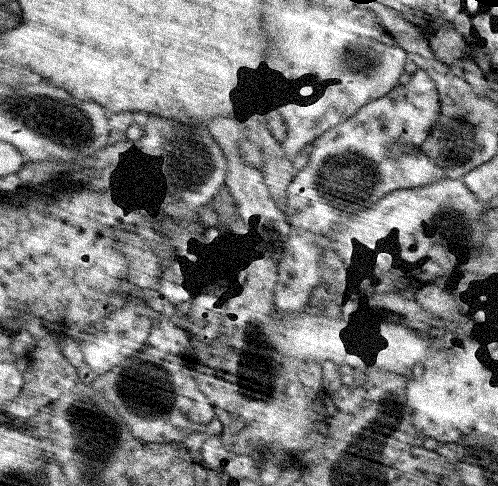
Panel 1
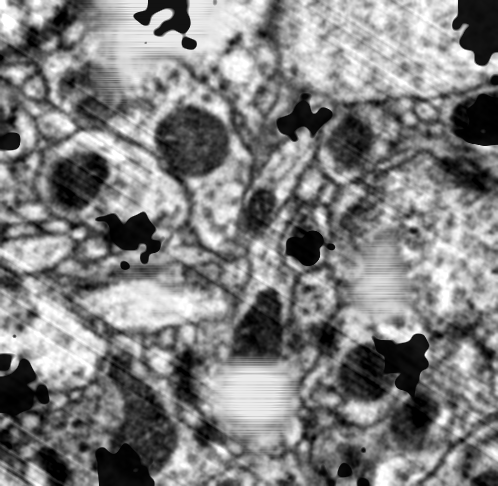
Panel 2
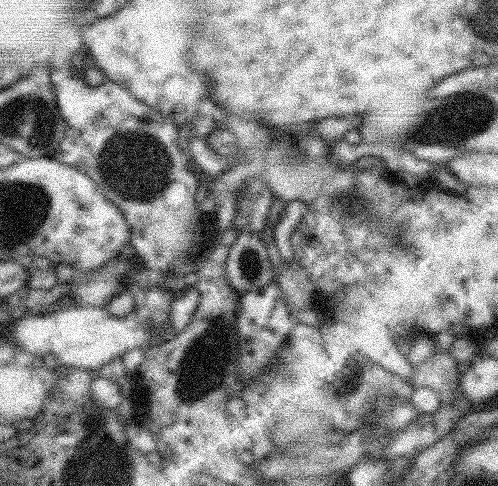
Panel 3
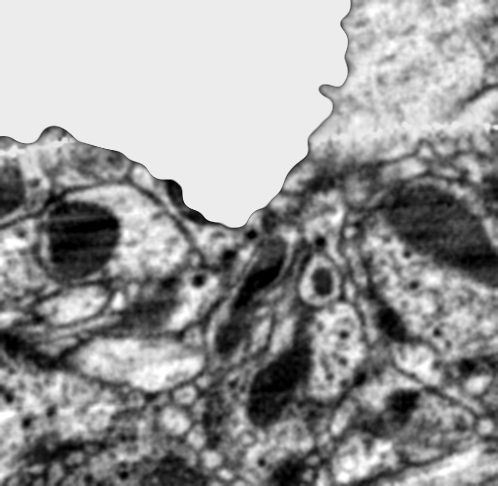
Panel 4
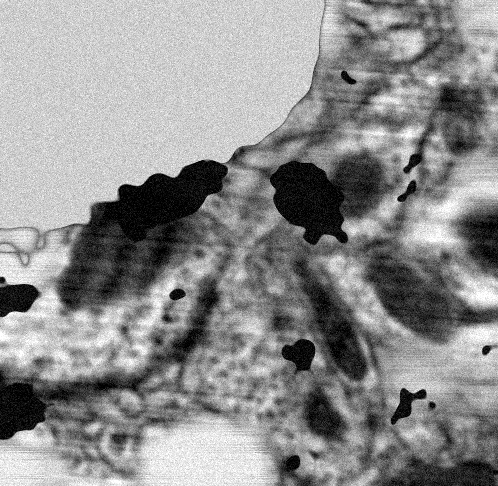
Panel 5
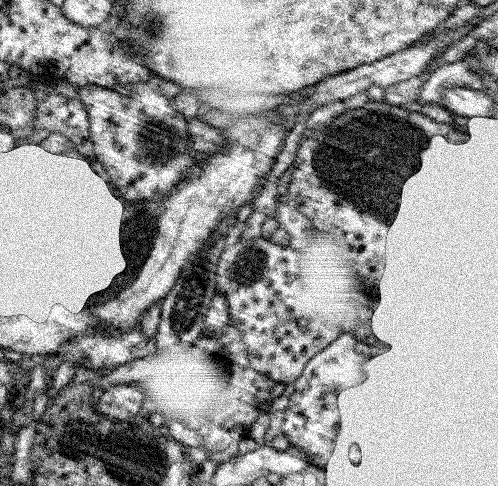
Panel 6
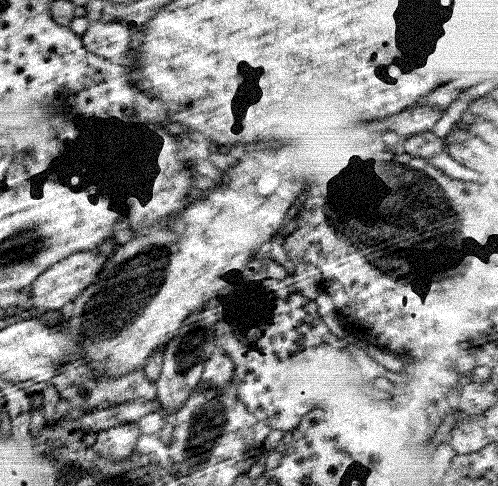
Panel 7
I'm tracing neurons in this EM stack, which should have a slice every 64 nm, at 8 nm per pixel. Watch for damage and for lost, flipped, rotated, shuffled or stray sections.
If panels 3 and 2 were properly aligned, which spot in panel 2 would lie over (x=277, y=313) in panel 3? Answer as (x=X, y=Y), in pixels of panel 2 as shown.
(x=326, y=293)

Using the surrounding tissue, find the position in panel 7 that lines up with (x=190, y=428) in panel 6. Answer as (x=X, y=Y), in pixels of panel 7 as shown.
(x=188, y=467)

